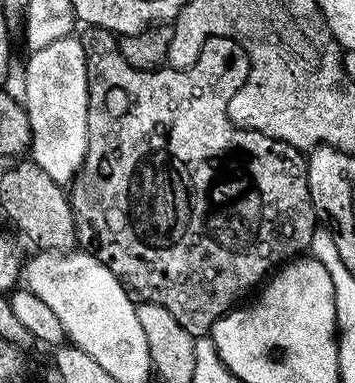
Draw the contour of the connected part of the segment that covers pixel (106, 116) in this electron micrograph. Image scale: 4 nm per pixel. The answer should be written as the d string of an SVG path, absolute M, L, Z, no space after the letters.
M89 25L83 26L81 30L77 38L84 49L88 77L88 133L82 167L68 187L71 211L75 219L77 246L97 257L108 269L112 269L114 276L135 300L164 305L164 309L168 309L168 313L172 313L172 317L176 317L176 321L180 321L180 325L184 325L184 329L188 329L190 335L209 336L218 318L239 306L247 298L245 295L250 290L253 292L275 268L309 252L312 237L315 231L319 230L320 219L315 212L308 189L307 156L299 148L259 131L238 127L230 120L228 101L232 101L232 97L241 89L244 81L248 81L250 72L248 53L232 37L208 37L204 41L200 57L191 67L175 67L173 59L170 59L170 50L167 50L164 60L158 59L154 67L138 68L134 67L130 59L126 59L126 53L122 51L121 35L103 27Z

